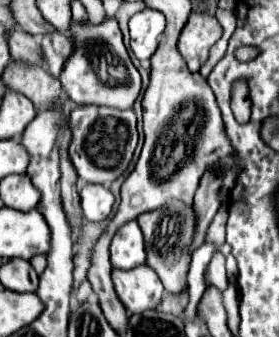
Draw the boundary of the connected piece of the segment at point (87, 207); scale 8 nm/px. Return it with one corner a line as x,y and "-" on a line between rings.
87,184
81,190
81,208
83,216
89,222
101,222
105,220
113,210
113,194
107,186
101,184

